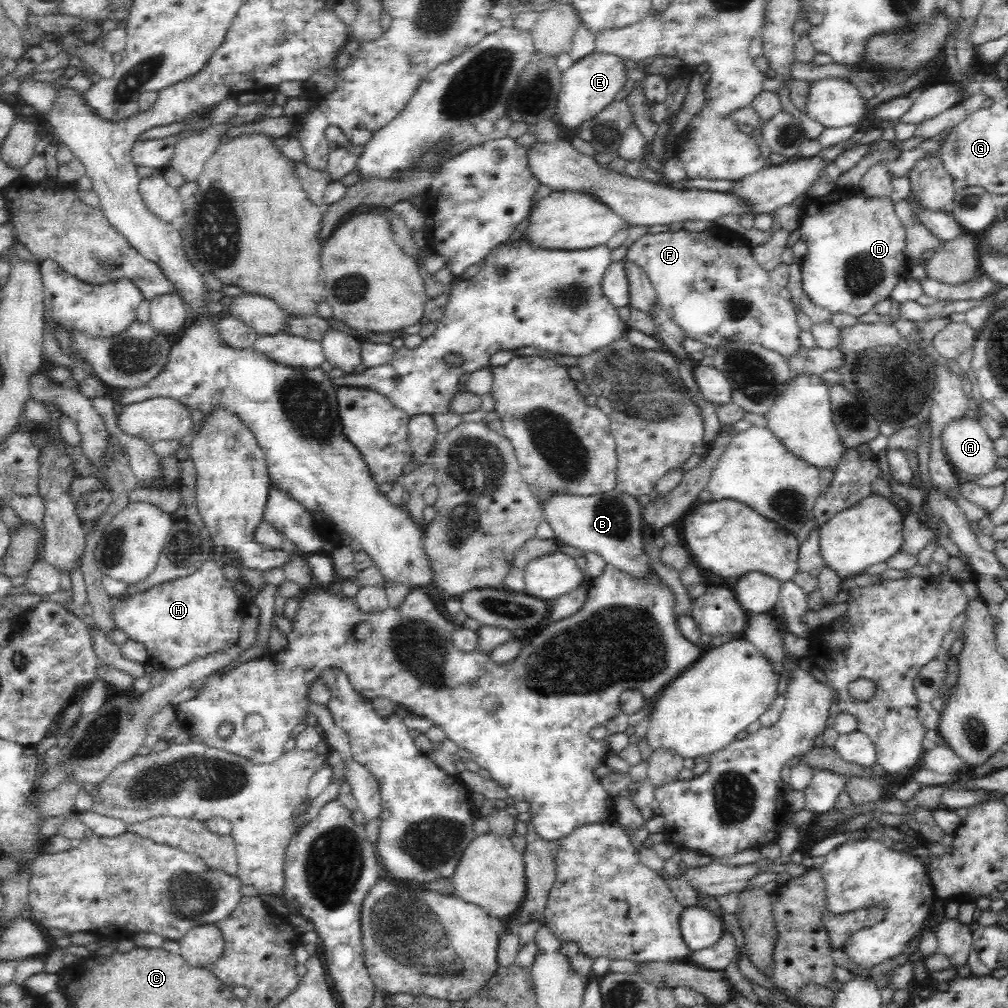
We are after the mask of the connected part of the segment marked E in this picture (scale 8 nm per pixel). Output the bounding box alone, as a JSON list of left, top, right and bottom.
[555,52,629,130]

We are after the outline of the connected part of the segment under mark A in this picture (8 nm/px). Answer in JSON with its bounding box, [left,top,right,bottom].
[942,415,997,478]

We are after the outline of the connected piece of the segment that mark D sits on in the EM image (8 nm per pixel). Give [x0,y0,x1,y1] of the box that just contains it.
[799,188,909,317]

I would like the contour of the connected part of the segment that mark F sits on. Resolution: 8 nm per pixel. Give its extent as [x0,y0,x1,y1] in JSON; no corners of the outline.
[624,225,802,358]

